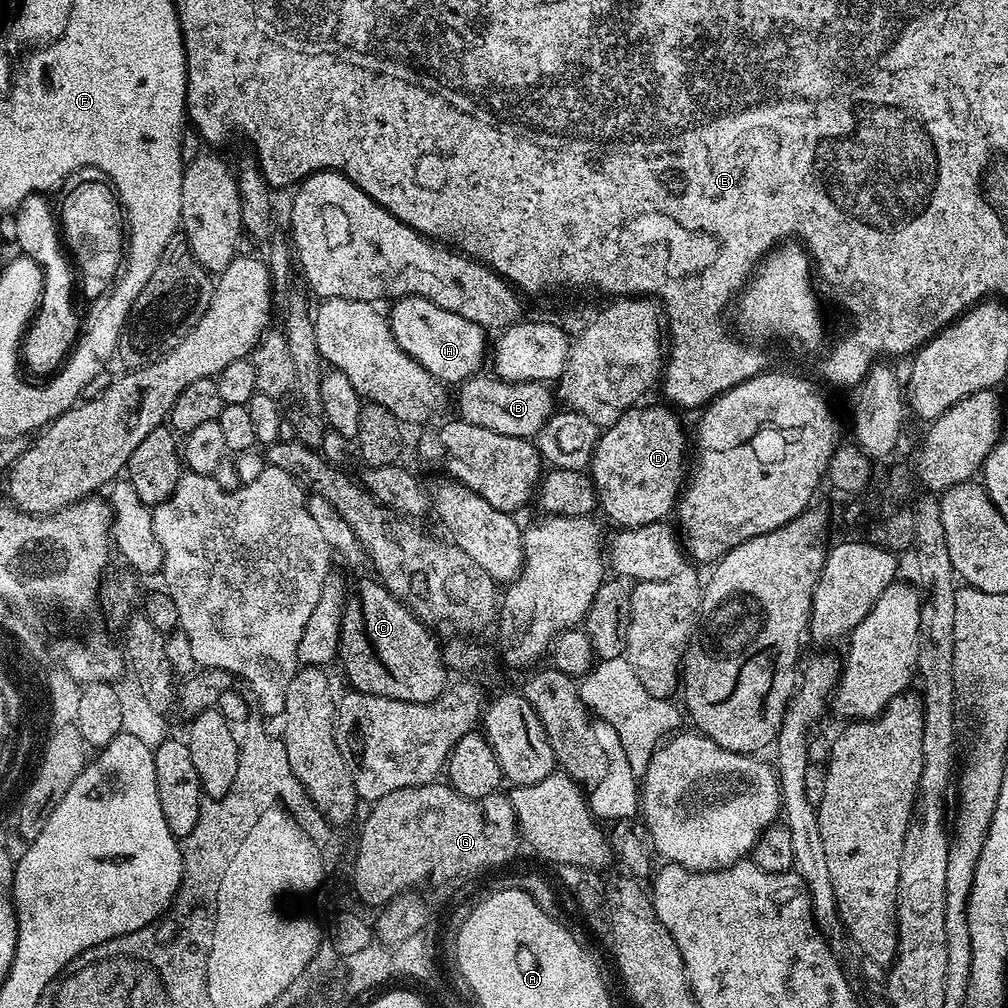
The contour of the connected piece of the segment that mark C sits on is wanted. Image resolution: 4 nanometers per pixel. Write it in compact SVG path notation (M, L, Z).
M369 578L347 593L338 660L344 663L344 672L352 683L349 685L357 692L429 704L437 700L450 683L441 645L436 645L431 635L435 636L428 625L418 620L400 599L386 591L380 581Z

